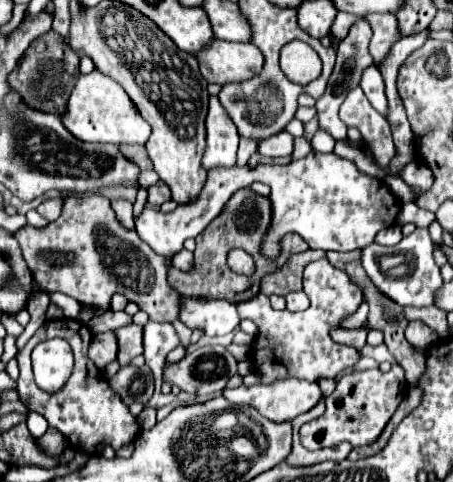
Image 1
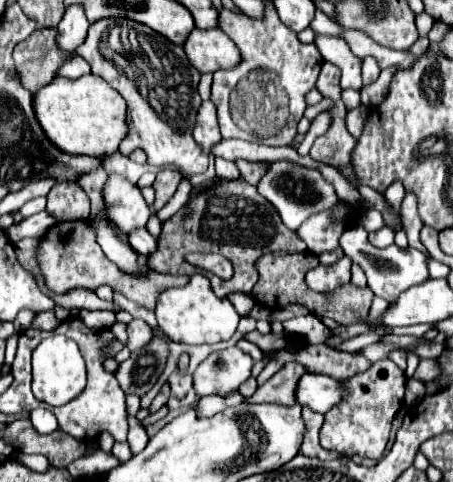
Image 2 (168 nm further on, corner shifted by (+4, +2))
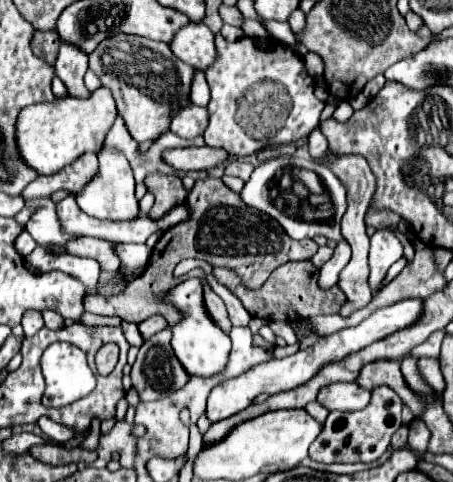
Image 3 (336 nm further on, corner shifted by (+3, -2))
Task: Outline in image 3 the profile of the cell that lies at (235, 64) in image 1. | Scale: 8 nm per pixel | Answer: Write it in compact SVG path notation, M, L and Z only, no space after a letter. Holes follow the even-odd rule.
M190 22L180 28L170 42L170 50L174 52L174 56L178 56L182 62L190 64L196 70L204 70L216 60L214 34L202 22Z

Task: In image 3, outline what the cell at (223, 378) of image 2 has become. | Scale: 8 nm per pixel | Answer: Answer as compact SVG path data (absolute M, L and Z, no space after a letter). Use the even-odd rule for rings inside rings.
M406 298L400 300L392 306L380 308L376 312L372 312L364 322L360 322L358 326L350 326L350 328L342 328L330 336L322 336L318 342L314 342L312 346L298 350L296 354L282 358L282 360L270 360L266 364L258 364L252 370L248 370L246 374L240 374L236 378L230 378L226 382L222 382L220 386L216 386L210 392L208 398L208 408L206 408L206 418L214 424L218 420L230 418L238 412L242 412L244 408L248 408L252 404L252 400L260 394L260 392L268 392L268 394L278 394L284 390L294 390L302 384L306 384L308 380L312 380L320 368L324 368L330 362L338 362L342 358L346 358L348 354L354 354L366 346L370 346L376 340L382 340L390 334L394 334L396 330L402 330L410 324L414 324L414 320L420 316L422 312L422 300L420 298Z

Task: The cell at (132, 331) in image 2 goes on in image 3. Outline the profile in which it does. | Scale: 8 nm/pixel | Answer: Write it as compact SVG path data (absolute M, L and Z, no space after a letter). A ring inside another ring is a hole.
M160 314L150 316L148 320L144 320L144 322L140 322L140 324L138 324L140 334L144 336L144 340L148 340L152 334L156 334L156 332L164 330L166 326L168 326L168 322L166 322L166 318L164 318L164 316L160 316Z

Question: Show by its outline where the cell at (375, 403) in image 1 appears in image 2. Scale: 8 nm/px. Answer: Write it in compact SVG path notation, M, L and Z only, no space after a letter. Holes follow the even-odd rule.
M376 343L362 348L358 353L364 355L372 364L359 374L353 374L345 380L341 380L341 388L345 388L345 400L341 400L341 404L335 404L327 414L325 414L325 422L321 426L319 438L321 438L321 446L327 450L337 450L343 456L361 456L361 458L381 458L383 450L387 446L389 440L389 432L391 432L391 422L393 416L397 414L397 410L403 404L403 396L405 396L405 372L393 362L389 356L393 350L388 350L389 343Z

